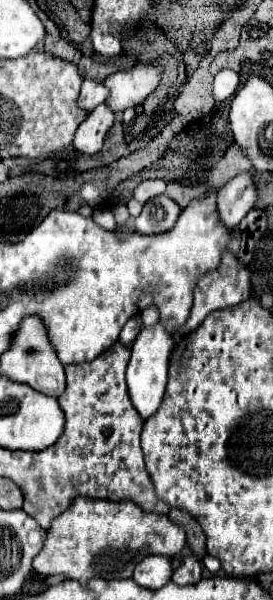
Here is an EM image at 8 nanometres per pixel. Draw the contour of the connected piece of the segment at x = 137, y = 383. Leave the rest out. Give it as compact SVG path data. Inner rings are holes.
M161 323L153 325L153 327L143 327L141 333L137 335L137 339L133 341L131 361L127 367L127 387L129 387L131 403L143 419L153 415L157 411L157 407L161 405L165 385L167 385L167 369L169 369L171 351L173 351L173 339Z

